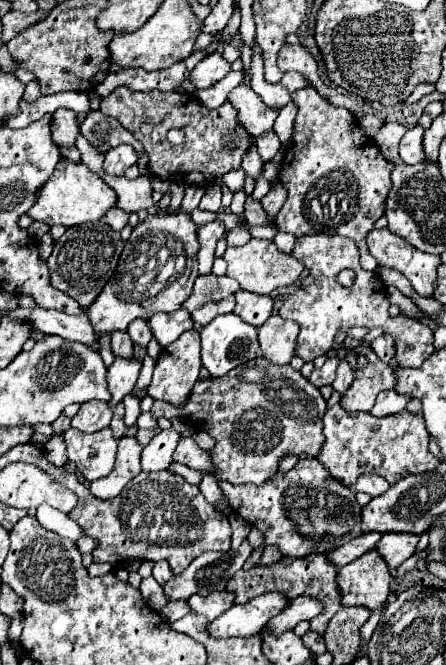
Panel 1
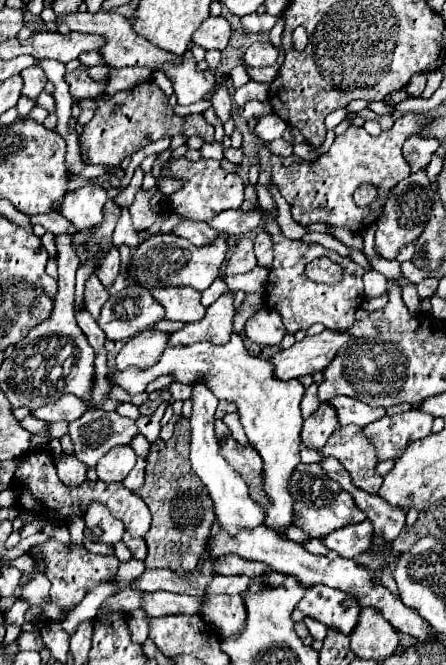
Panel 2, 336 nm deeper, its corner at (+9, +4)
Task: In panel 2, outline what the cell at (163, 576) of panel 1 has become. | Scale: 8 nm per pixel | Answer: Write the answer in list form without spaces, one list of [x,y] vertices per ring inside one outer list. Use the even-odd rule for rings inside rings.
[[[126,533],[122,541],[126,543],[126,547],[132,551],[132,555],[134,555],[136,559],[140,559],[140,561],[146,559],[146,541],[144,541],[144,539],[134,539],[134,537],[130,537],[130,535]]]

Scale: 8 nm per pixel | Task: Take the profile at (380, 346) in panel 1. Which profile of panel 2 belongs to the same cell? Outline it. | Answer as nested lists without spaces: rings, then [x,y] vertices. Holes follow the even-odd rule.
[[[324,329],[318,335],[304,337],[304,341],[294,343],[290,349],[276,353],[270,361],[274,363],[274,375],[286,379],[298,379],[302,375],[312,375],[324,371],[336,353],[352,339],[354,335],[346,331]]]

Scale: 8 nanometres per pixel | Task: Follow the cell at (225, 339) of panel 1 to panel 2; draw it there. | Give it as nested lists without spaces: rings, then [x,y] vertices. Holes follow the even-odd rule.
[[[196,381],[192,385],[192,441],[190,441],[190,461],[196,475],[202,479],[202,483],[208,487],[208,493],[214,501],[216,517],[220,519],[220,525],[230,533],[236,535],[242,527],[256,527],[262,523],[262,509],[248,497],[248,487],[242,481],[242,477],[228,465],[228,461],[220,455],[218,439],[214,435],[214,411],[216,411],[218,399],[208,389],[204,381]]]

